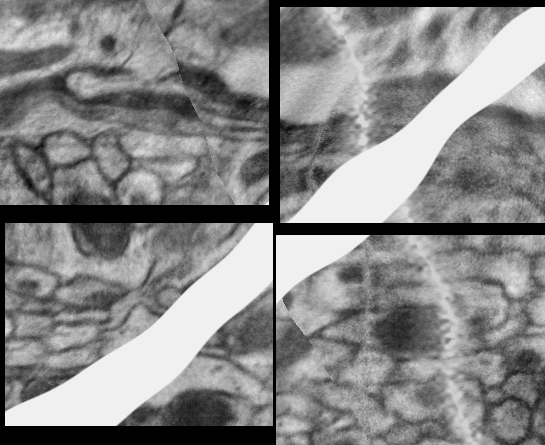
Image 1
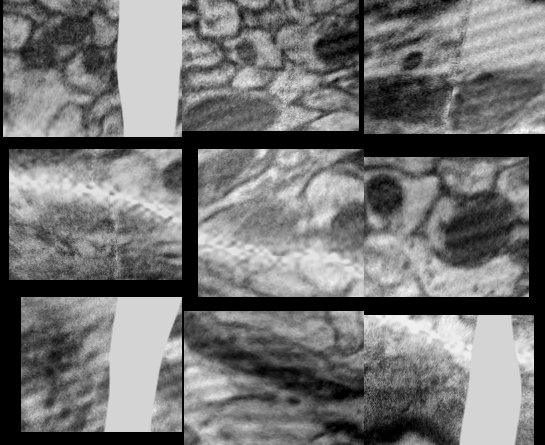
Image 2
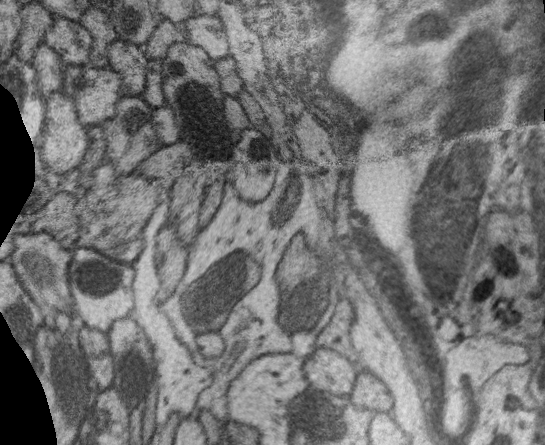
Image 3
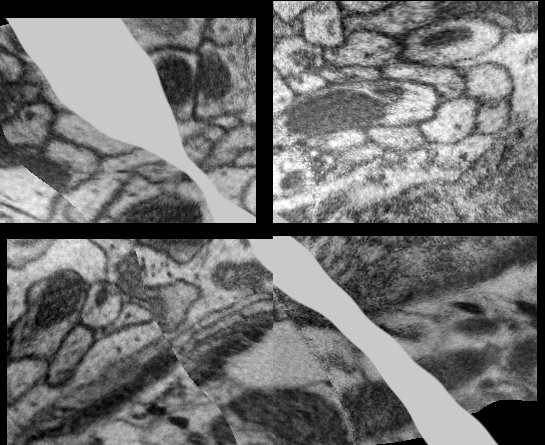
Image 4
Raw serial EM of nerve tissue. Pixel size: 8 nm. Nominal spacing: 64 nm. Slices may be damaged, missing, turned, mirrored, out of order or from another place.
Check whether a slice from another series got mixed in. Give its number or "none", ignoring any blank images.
none

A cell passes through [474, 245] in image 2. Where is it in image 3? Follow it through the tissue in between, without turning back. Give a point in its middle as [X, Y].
[133, 362]

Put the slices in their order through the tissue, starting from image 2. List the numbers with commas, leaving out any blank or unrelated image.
2, 1, 4, 3

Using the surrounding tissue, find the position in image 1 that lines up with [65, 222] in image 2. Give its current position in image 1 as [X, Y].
[426, 203]

